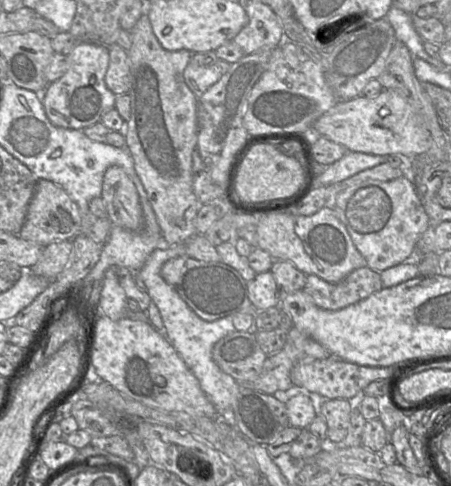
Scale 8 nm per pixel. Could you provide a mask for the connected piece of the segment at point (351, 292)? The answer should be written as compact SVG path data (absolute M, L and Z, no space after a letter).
M368 267L358 268L338 283L328 283L315 275L306 275L302 291L320 308L337 311L363 300L383 288L380 273Z

